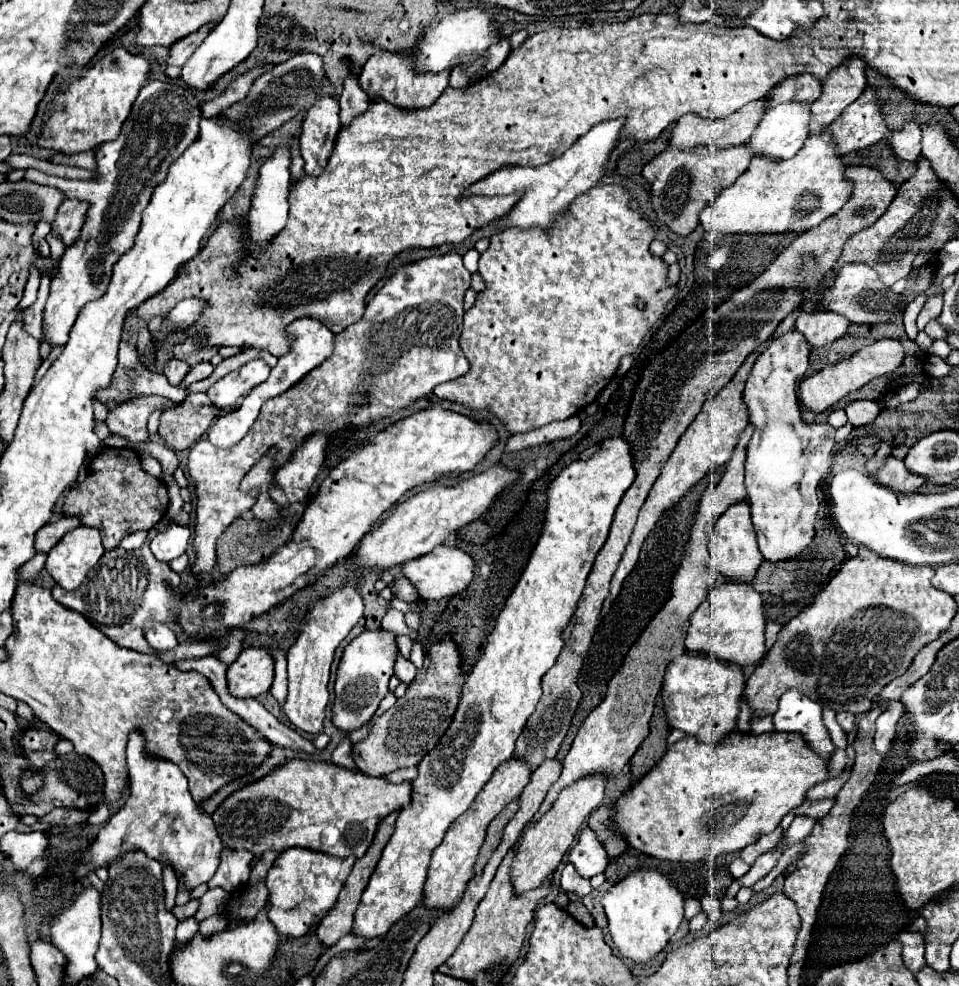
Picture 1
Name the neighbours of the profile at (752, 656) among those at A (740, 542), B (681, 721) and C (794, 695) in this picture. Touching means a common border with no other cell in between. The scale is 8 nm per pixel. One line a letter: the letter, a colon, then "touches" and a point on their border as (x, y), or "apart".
A: touches (737, 582)
B: touches (714, 658)
C: apart

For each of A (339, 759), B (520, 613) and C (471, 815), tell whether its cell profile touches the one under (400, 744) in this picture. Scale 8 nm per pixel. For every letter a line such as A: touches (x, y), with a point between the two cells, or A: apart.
A: touches (353, 759)
B: touches (451, 721)
C: apart

